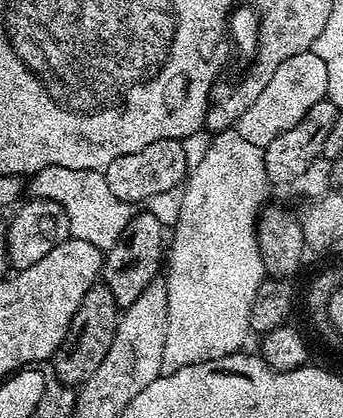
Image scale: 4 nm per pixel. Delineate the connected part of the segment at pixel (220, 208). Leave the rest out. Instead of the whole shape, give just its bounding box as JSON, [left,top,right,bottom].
[163,130,269,373]

